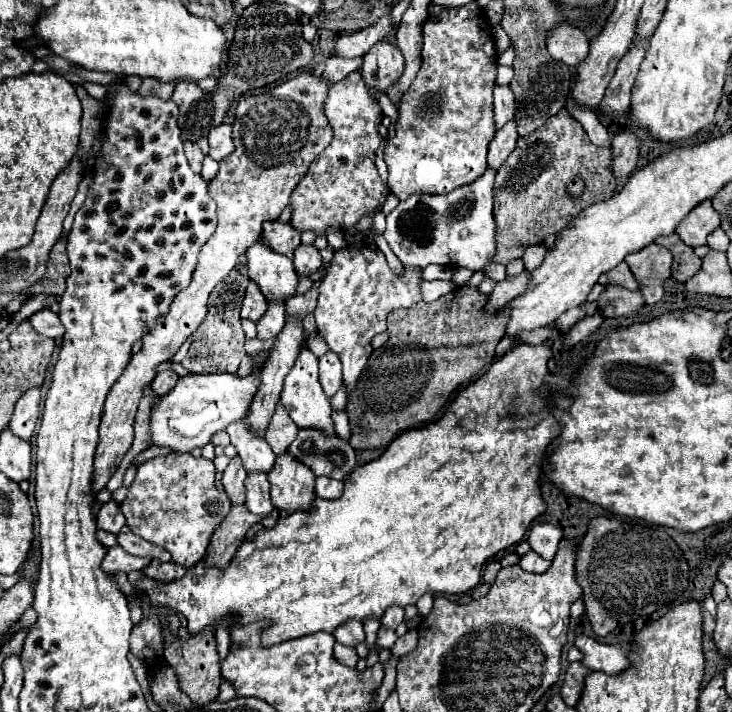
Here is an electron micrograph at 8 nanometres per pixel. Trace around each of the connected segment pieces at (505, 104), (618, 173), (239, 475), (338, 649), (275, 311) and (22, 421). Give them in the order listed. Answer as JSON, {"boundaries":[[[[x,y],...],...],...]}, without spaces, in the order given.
{"boundaries":[[[[494,87],[494,123],[496,129],[502,129],[514,117],[514,95],[510,95],[510,87]]],[[[624,131],[612,139],[612,173],[616,179],[628,177],[638,165],[638,139]]],[[[234,457],[232,463],[230,463],[230,465],[226,467],[226,471],[224,471],[224,477],[222,477],[224,491],[226,491],[226,495],[230,497],[230,503],[232,503],[232,505],[242,505],[242,503],[244,503],[244,499],[246,499],[244,481],[246,481],[246,471],[244,471],[240,459]]],[[[340,643],[334,645],[334,657],[336,657],[336,661],[340,661],[342,665],[348,665],[348,667],[356,667],[356,663],[358,663],[356,649],[340,645]]],[[[270,303],[268,305],[268,311],[266,311],[266,315],[258,321],[258,325],[256,325],[256,329],[258,329],[258,339],[270,339],[270,337],[276,337],[280,331],[282,331],[282,327],[284,327],[284,323],[286,323],[286,319],[284,319],[284,303]]],[[[32,387],[22,395],[22,399],[18,399],[10,427],[14,427],[16,435],[30,439],[36,431],[38,415],[40,415],[40,387]]]]}

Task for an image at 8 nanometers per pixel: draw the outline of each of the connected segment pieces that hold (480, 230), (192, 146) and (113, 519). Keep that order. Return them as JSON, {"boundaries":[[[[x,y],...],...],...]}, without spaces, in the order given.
{"boundaries":[[[[486,171],[474,183],[458,187],[446,195],[414,195],[398,203],[398,207],[386,217],[384,239],[402,265],[420,271],[432,263],[444,267],[466,267],[470,271],[480,271],[490,265],[496,233],[492,215],[494,175],[496,171]]],[[[184,143],[184,151],[186,151],[186,157],[188,157],[188,163],[192,167],[194,173],[200,173],[202,169],[202,159],[204,159],[204,153],[200,151],[200,147],[196,143]]],[[[104,503],[98,511],[96,521],[98,521],[98,529],[106,529],[110,533],[120,533],[122,525],[126,523],[118,503]]]]}

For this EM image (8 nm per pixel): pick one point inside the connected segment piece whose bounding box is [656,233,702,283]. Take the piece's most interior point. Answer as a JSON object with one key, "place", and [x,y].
{"place":[686,262]}

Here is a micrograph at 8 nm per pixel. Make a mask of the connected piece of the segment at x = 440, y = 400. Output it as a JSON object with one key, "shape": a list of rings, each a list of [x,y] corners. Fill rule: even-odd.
{"shape":[[[458,287],[456,293],[442,297],[440,301],[436,301],[436,305],[420,301],[406,311],[398,309],[390,313],[390,319],[388,319],[390,339],[384,347],[372,353],[372,357],[368,359],[368,367],[362,373],[358,387],[354,389],[352,401],[346,405],[346,413],[352,427],[350,443],[356,451],[386,447],[400,433],[434,421],[438,411],[452,399],[456,389],[468,385],[480,371],[484,371],[484,367],[494,363],[494,349],[504,337],[508,311],[496,311],[496,313],[484,315],[482,313],[484,301],[486,301],[486,295],[482,295],[478,289]],[[454,329],[456,329],[456,343],[436,343],[436,341],[442,341],[442,337],[448,337],[448,333]]]}

